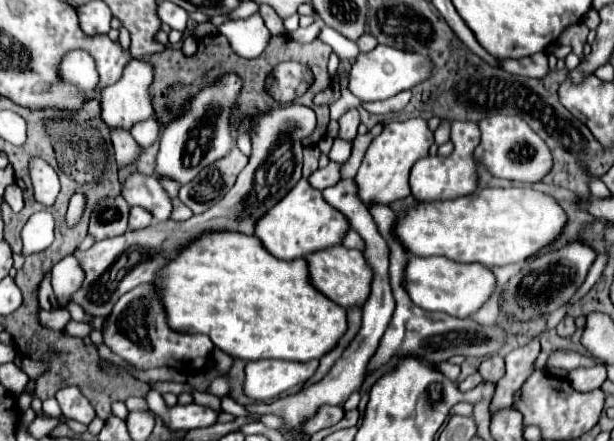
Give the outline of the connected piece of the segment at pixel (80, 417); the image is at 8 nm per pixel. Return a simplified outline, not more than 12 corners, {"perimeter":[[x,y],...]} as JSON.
{"perimeter":[[65,387],[57,395],[67,419],[89,425],[95,409],[77,387]]}

